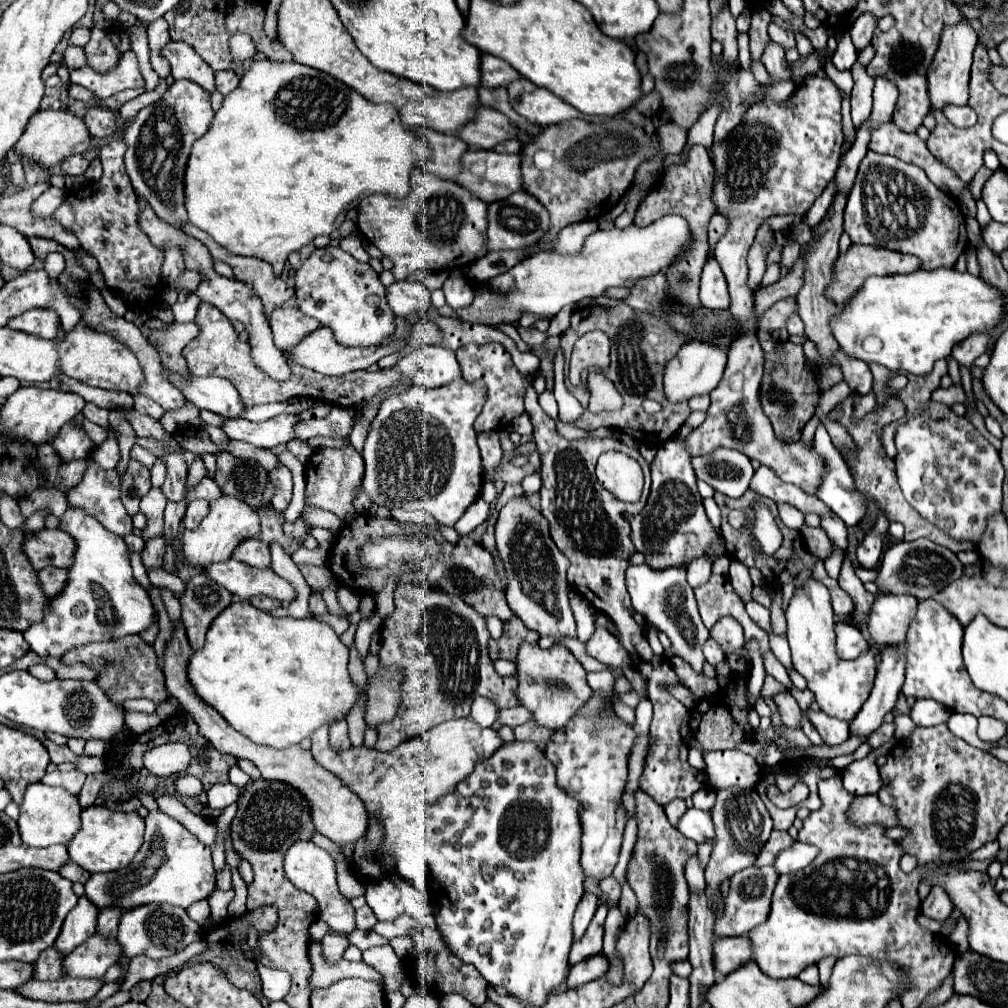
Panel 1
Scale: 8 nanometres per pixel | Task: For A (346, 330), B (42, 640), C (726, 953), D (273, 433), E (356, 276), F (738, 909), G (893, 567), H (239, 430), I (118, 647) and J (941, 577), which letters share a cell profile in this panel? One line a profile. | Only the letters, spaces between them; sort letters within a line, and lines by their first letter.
A E
B
C
D H
F
G J
I

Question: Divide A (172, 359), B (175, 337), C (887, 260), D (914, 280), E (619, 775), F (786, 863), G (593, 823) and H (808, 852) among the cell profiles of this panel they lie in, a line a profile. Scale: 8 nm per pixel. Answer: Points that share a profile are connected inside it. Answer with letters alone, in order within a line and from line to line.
A B
C
D
E G
F H

